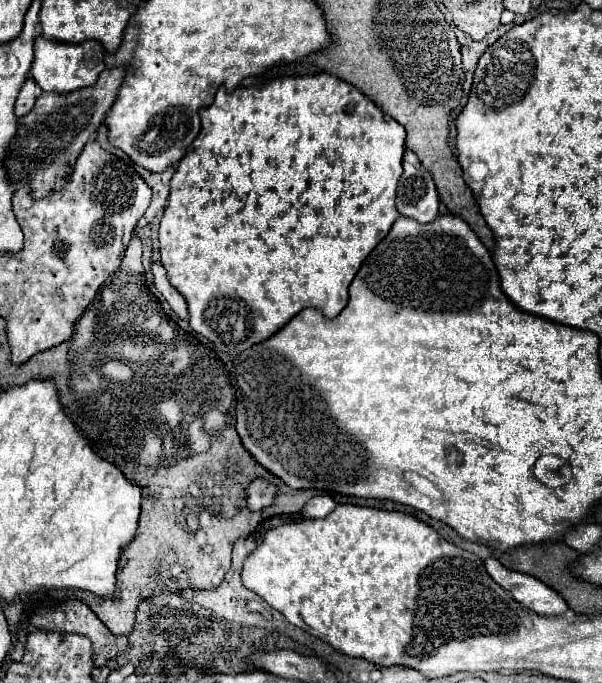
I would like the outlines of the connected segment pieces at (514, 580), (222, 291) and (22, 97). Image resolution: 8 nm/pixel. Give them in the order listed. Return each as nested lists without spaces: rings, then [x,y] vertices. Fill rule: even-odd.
[[[492,556],[486,558],[484,564],[492,580],[496,580],[504,590],[508,590],[514,596],[514,600],[518,600],[528,610],[540,616],[562,616],[568,612],[564,598],[538,578],[508,570]]]
[[[322,72],[304,76],[281,76],[260,86],[238,86],[234,92],[220,88],[216,100],[208,108],[200,108],[202,130],[192,142],[186,156],[180,160],[172,180],[170,196],[164,216],[160,220],[160,254],[162,266],[168,272],[170,284],[186,298],[190,312],[190,326],[208,338],[218,350],[226,354],[240,354],[242,350],[260,344],[274,336],[286,322],[290,322],[304,308],[318,308],[326,318],[334,318],[348,304],[348,286],[364,258],[390,232],[394,220],[400,216],[394,206],[396,184],[402,172],[402,154],[406,130],[368,100],[352,84]]]
[[[28,78],[24,82],[24,86],[20,88],[20,94],[16,98],[16,106],[14,106],[14,112],[16,116],[24,116],[28,114],[28,110],[32,110],[34,102],[36,102],[36,96],[38,96],[38,88],[36,88],[36,82],[32,82],[32,78]]]

